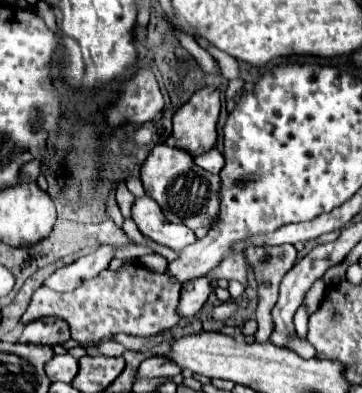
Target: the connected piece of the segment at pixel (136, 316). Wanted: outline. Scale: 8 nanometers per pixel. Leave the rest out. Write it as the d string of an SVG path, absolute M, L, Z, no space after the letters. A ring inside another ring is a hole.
M140 263L122 265L118 271L104 269L98 277L82 281L70 293L56 293L42 285L34 291L28 311L22 317L22 323L36 321L42 317L58 317L70 325L72 339L78 343L96 343L102 337L116 333L128 333L138 337L152 337L158 333L170 331L180 323L178 313L178 291L180 285L172 285L168 273L154 273Z

